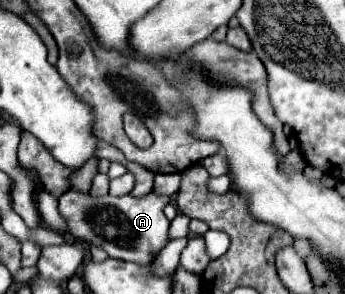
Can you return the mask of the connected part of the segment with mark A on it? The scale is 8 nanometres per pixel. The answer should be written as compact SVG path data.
M68 190L60 196L58 208L68 222L70 234L78 240L86 240L104 248L110 258L148 264L168 242L170 220L164 216L164 206L168 202L168 196L160 196L156 192L148 192L142 198L134 198L130 194L120 198L110 194L94 198L90 194Z

